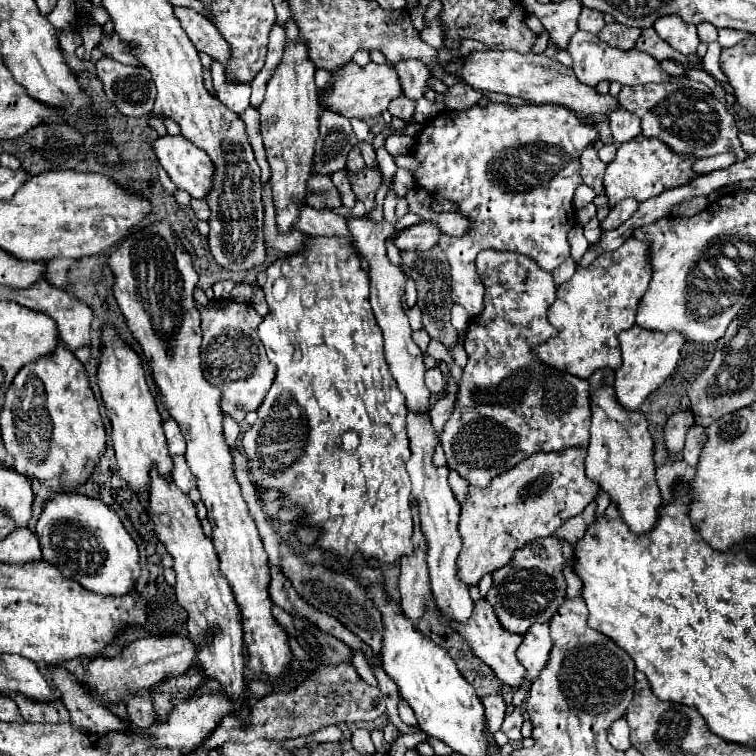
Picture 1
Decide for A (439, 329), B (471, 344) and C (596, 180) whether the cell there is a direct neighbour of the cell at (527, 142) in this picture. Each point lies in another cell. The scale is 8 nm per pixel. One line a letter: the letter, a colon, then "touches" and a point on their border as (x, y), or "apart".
A: touches (449, 272)
B: touches (500, 250)
C: touches (580, 163)

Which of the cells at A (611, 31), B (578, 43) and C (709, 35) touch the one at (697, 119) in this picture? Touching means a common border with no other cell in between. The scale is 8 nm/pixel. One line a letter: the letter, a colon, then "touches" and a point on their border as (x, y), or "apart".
A: apart
B: touches (645, 84)
C: apart

